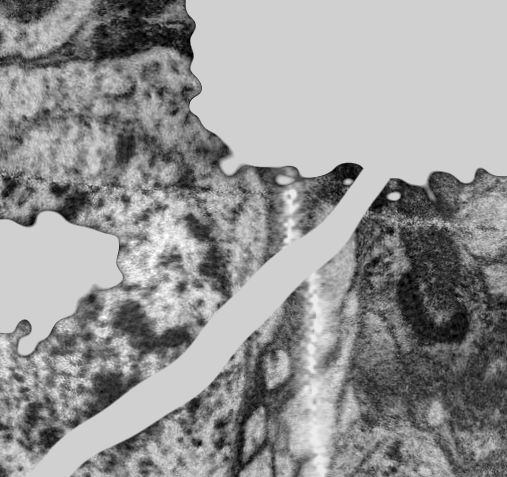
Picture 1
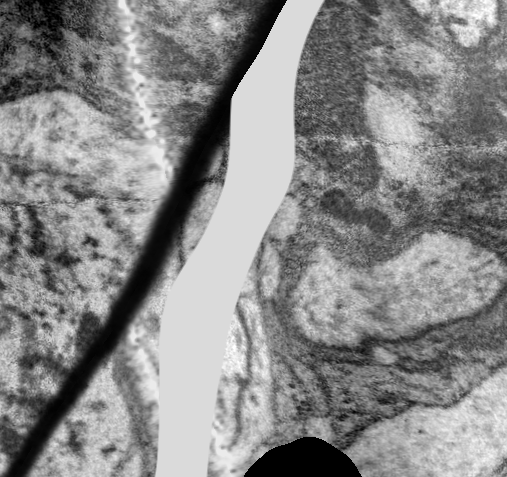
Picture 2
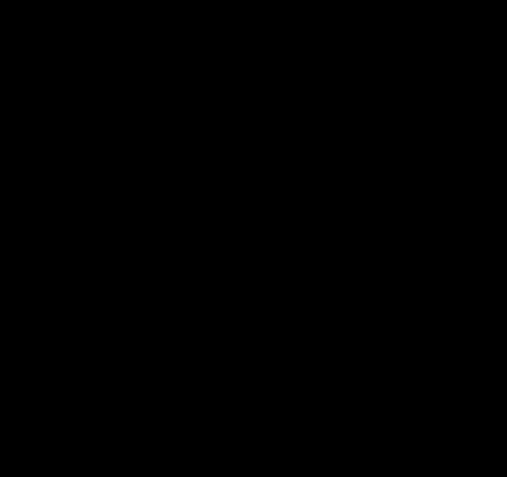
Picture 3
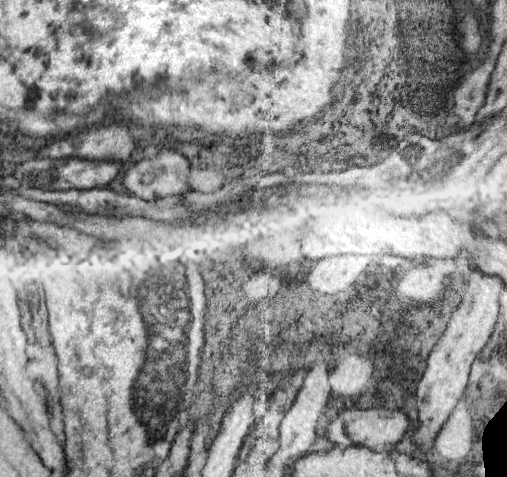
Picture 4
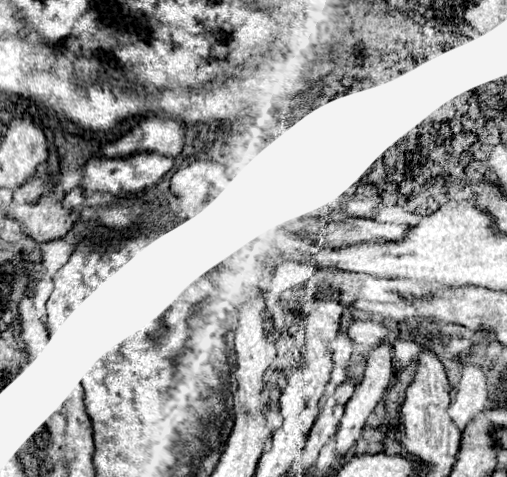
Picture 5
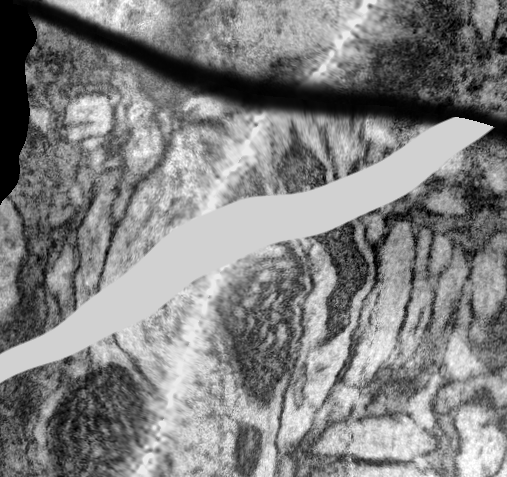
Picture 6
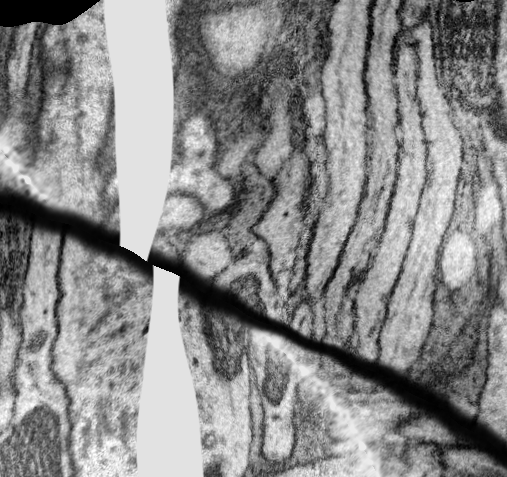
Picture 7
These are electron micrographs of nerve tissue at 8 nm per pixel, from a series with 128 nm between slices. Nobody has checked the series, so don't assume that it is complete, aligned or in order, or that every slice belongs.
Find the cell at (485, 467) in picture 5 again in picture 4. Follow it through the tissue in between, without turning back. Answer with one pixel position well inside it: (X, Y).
(437, 396)

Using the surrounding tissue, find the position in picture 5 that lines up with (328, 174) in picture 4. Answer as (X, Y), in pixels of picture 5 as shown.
(390, 223)

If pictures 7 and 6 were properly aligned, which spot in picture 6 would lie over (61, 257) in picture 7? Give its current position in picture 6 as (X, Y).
(123, 164)

